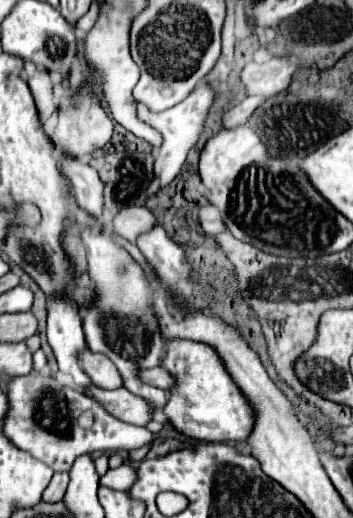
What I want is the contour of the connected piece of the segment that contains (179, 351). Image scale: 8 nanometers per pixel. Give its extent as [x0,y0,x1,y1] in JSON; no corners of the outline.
[160,339,254,443]

